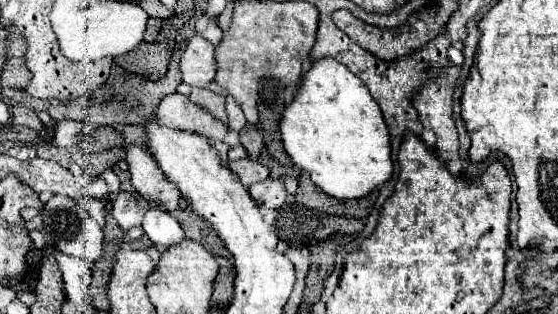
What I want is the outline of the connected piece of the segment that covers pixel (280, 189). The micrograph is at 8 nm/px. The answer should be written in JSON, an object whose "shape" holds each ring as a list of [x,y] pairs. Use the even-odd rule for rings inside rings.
{"shape":[[[272,177],[250,185],[250,195],[256,199],[256,203],[260,207],[266,207],[266,209],[276,209],[276,207],[284,205],[284,201],[288,197],[284,183],[280,179],[272,179]]]}

